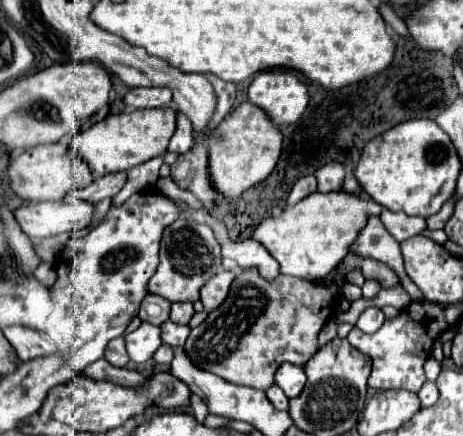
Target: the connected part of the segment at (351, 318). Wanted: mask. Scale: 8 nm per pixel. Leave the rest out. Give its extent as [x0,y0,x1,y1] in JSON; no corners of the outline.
[338,285,412,325]

